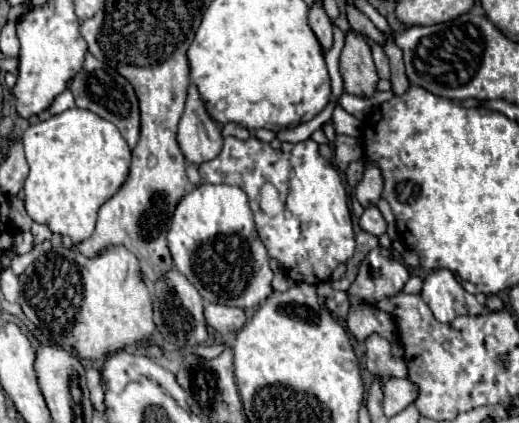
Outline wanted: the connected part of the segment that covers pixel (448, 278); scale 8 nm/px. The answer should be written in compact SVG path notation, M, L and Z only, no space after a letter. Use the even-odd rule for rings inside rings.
M436 270L424 280L422 300L430 306L436 320L450 322L456 316L478 316L486 308L476 300L474 294L468 294L456 276L450 270Z

